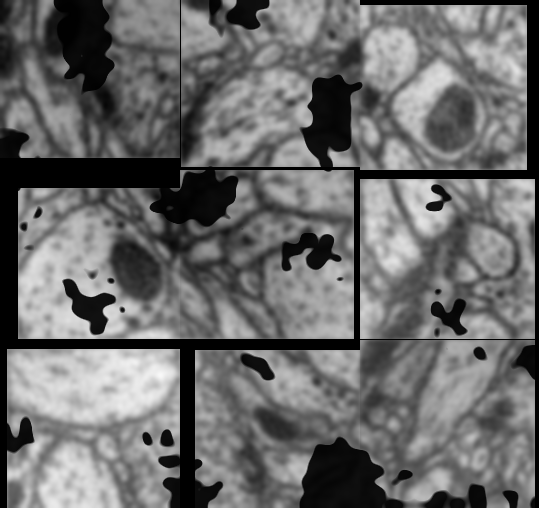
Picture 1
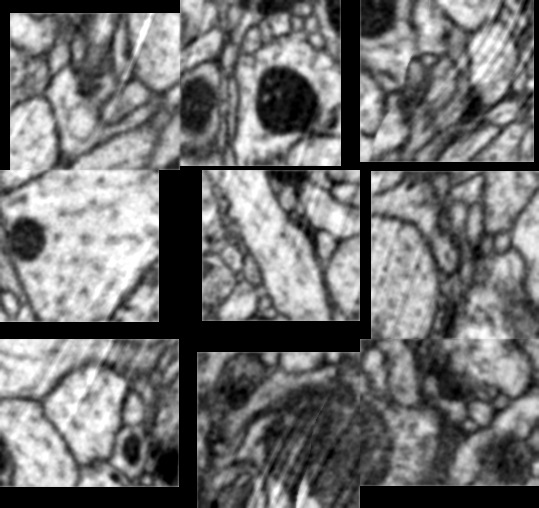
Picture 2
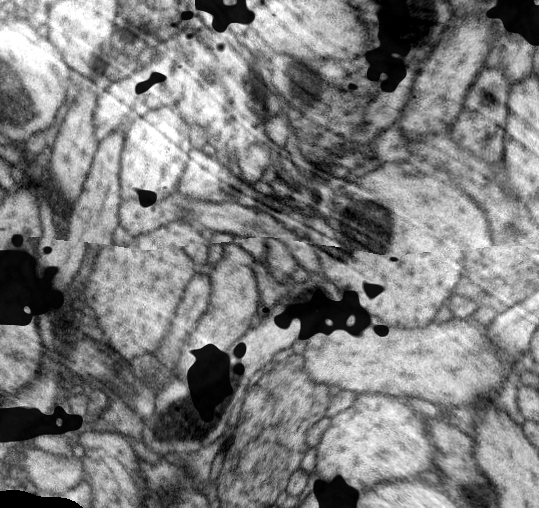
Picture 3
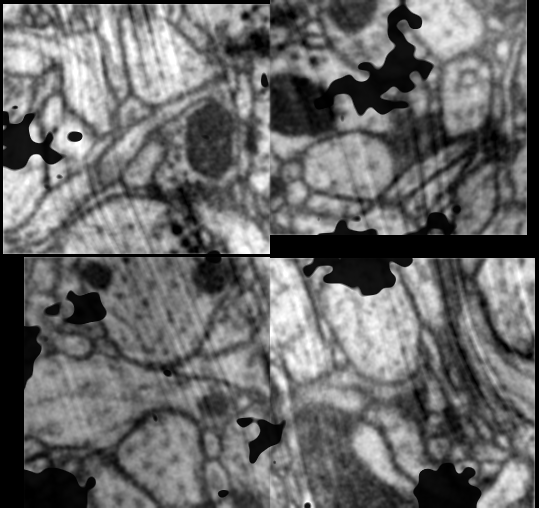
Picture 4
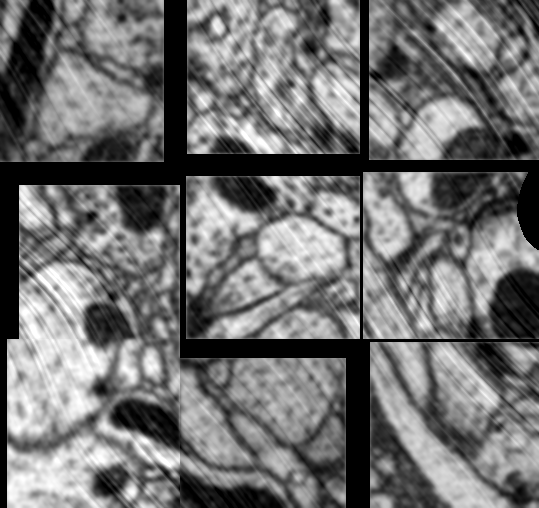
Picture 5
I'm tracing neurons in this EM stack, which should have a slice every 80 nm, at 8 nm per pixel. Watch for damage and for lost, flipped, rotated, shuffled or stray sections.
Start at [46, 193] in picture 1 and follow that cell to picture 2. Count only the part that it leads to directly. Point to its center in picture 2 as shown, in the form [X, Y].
[79, 125]

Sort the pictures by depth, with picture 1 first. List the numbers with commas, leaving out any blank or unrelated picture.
1, 3, 5, 4, 2

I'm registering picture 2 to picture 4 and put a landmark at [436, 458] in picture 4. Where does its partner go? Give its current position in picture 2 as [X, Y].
[431, 392]

